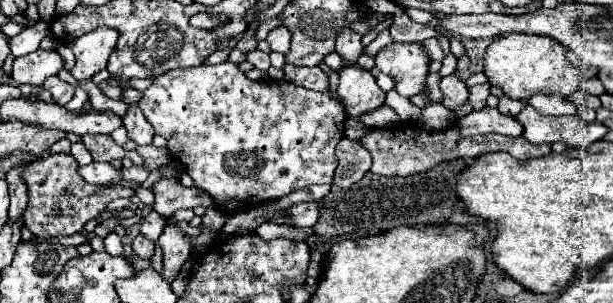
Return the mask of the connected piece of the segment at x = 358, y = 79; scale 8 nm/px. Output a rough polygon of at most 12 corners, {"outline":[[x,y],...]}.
{"outline":[[339,72],[337,94],[347,116],[359,118],[385,104],[373,72]]}

